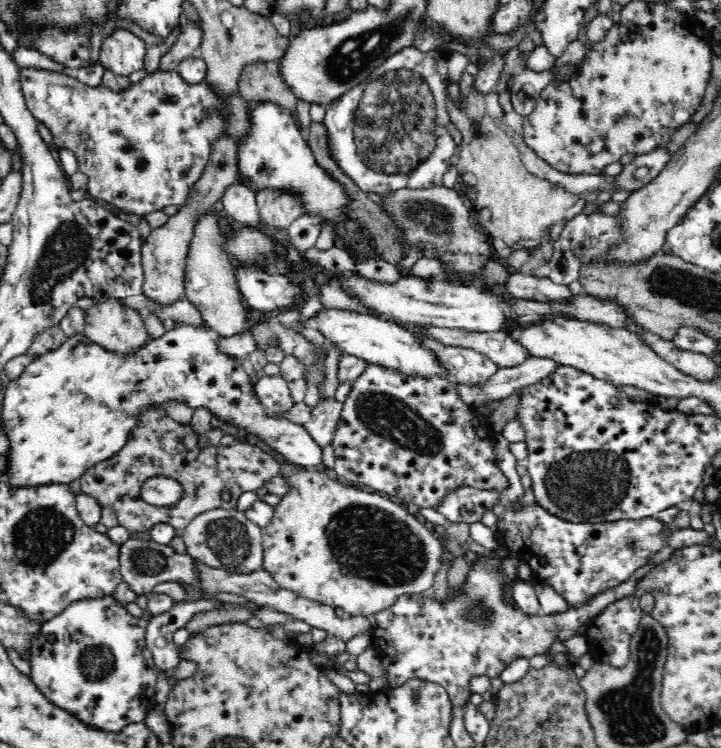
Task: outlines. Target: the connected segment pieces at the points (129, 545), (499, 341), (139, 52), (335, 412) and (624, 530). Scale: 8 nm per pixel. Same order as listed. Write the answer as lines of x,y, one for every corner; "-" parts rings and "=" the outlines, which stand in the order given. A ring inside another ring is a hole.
142,536
140,539
129,538
119,548
119,570
123,580
135,588
137,594
146,594
160,582
183,581
194,584
194,569
188,553
178,553
170,545
155,542
151,537
=
427,328
427,332
444,344
473,348
488,356
496,366
514,367
522,364
527,357
526,349
502,330
481,333
463,328
=
121,30
102,40
99,51
100,64
112,72
127,76
144,68
144,58
149,45
136,34
=
329,399
319,404
314,410
314,418
303,424
303,428
322,452
332,443
336,420
339,419
342,406
343,404
336,399
=
498,437
495,449
501,471
509,482
504,500
493,510
498,517
499,544
504,544
517,560
529,563
534,576
549,582
572,606
578,606
600,590
618,586
638,568
650,564
652,556
672,542
673,532
676,531
673,523
654,515
614,521
568,522
539,505
529,509
522,507
519,513
508,511
507,508
521,494
517,460
510,452
510,442
504,437

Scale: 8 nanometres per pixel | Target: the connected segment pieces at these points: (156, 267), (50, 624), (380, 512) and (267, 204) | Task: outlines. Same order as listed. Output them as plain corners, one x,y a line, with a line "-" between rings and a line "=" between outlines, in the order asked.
220,139
211,152
210,164
202,178
190,191
187,201
179,207
173,216
168,217
166,224
152,229
141,248
141,265
145,272
144,292
152,300
162,304
170,304
174,300
185,298
184,270
189,258
190,247
193,246
194,235
197,234
197,224
215,210
226,189
237,183
242,174
242,161
238,147
230,139
=
114,593
108,594
108,596
86,596
80,598
80,600
74,600
70,606
67,606
62,612
59,612
56,616
49,618
45,622
44,633
45,638
40,640
41,642
37,647
37,652
33,656
33,662
30,662
30,677
38,685
38,688
41,688
42,692
45,692
46,696
50,697
50,700
53,700
56,704
60,704
62,708
69,709
70,712
76,712
78,717
81,717
82,720
89,721
90,724
101,725
102,728
116,732
116,730
122,730
126,724
146,718
148,711
157,706
157,688
155,684
160,668
154,662
153,654
147,642
147,621
142,616
130,614
124,603
118,600
=
276,454
273,457
282,464
284,469
283,476
287,480
294,482
292,492
285,494
282,501
276,507
274,520
262,529
263,548
262,564
263,570
282,587
294,591
297,595
304,596
310,600
315,600
332,608
342,608
347,616
372,618
380,611
392,606
396,602
396,597
400,594
418,593
424,594
432,591
434,577
441,565
441,555
446,553
438,538
437,530
426,524
419,516
409,514
399,503
391,502
387,496
380,496
376,492
348,485
327,472
310,473
306,469
298,469
295,465
285,462
283,458
=
262,188
255,191
262,220
279,228
287,228
302,214
309,214
303,194
293,188

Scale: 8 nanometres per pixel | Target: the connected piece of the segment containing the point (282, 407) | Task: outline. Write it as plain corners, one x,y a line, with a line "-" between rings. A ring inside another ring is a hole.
265,374
260,375
256,382
258,397
266,406
266,411
274,417
289,417
296,403
289,394
288,382
281,377

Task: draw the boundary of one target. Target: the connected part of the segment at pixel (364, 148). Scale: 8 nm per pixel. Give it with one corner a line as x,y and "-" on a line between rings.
410,45
386,58
386,60
366,76
362,82
355,84
354,88
350,89
338,100
325,105
326,111
323,123
328,129
329,145
333,157
336,159
338,165
340,165
340,168
342,168
342,171
352,177
354,182
356,182
362,190
365,190
367,193
374,192
380,194
380,192
388,192
388,190
396,190
398,188
432,188
434,185
442,185
442,177
452,165
450,158
452,158
452,155
458,149
458,145
454,139
452,139
447,128
450,121
445,107
444,75
443,64
434,53
426,52
418,48
417,45

